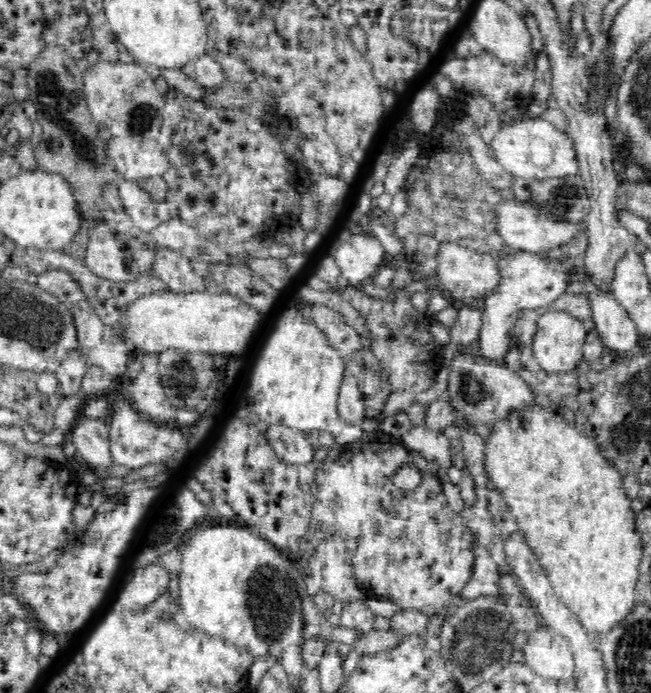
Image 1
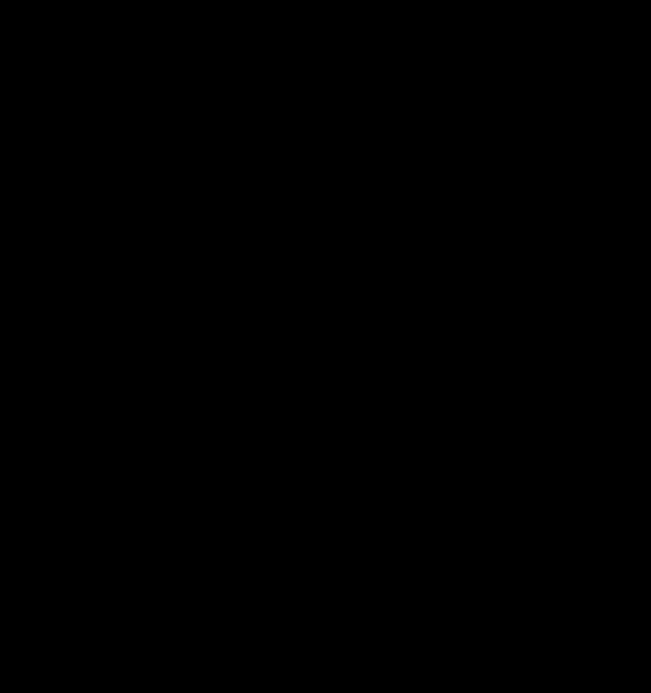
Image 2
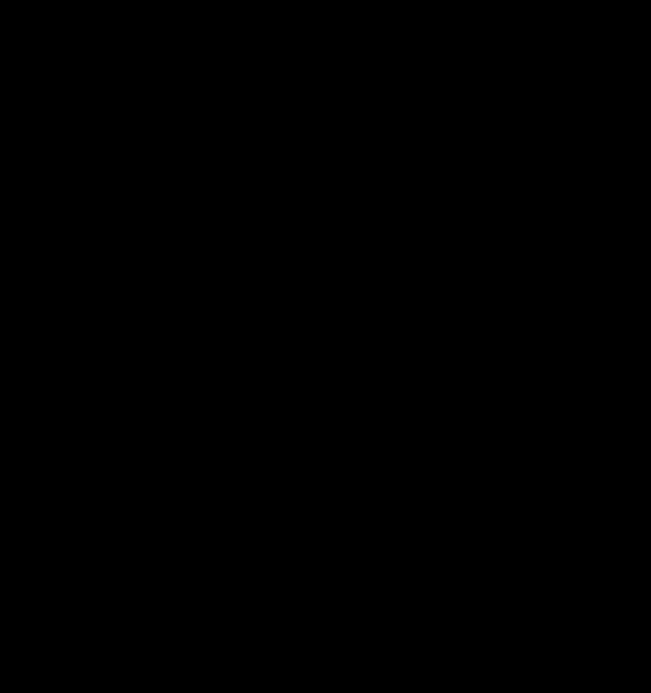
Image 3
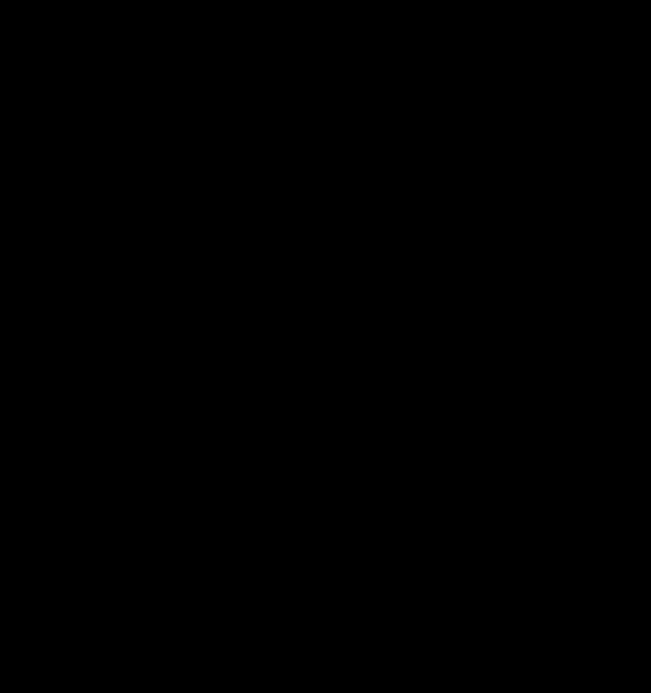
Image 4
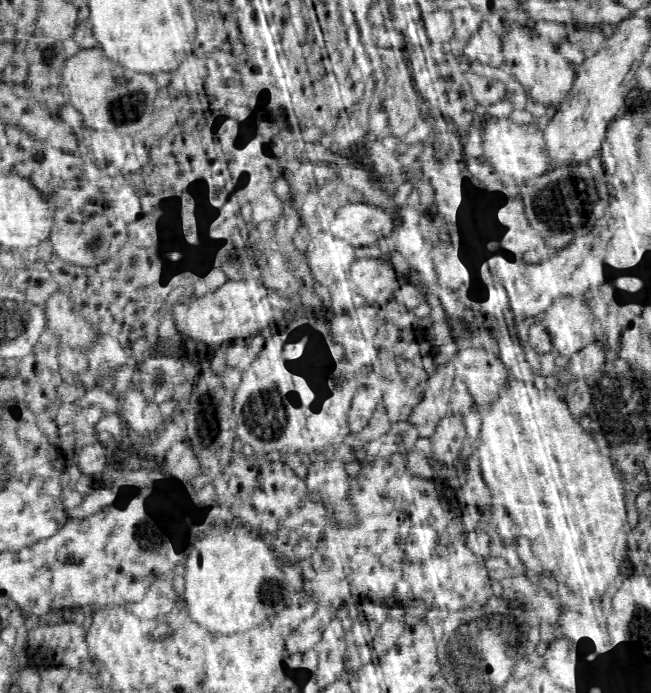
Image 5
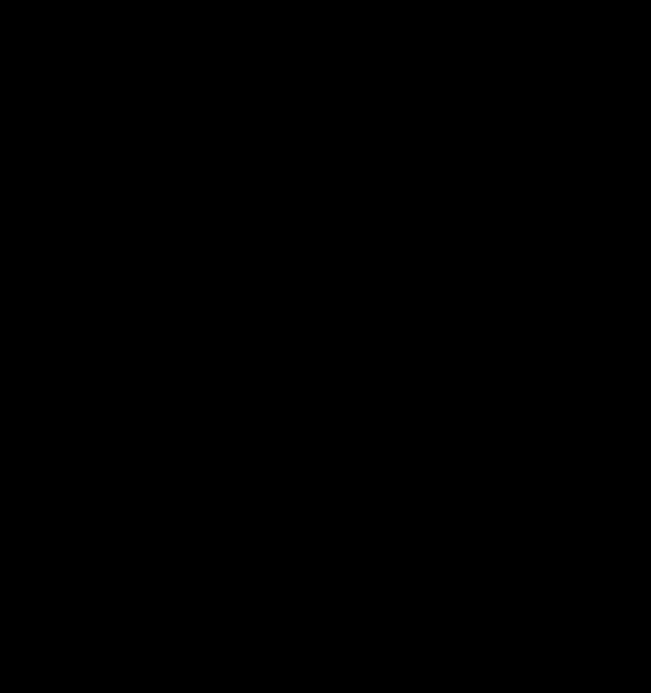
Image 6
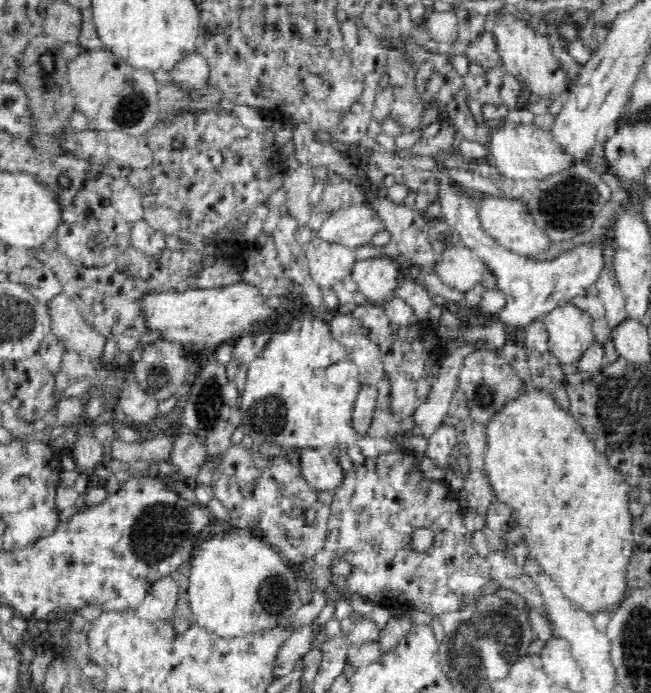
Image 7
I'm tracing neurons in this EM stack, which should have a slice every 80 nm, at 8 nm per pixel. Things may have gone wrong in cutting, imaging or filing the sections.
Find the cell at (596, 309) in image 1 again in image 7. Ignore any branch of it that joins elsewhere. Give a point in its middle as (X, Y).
(632, 340)

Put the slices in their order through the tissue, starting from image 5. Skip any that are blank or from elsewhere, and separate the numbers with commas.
5, 7, 1

